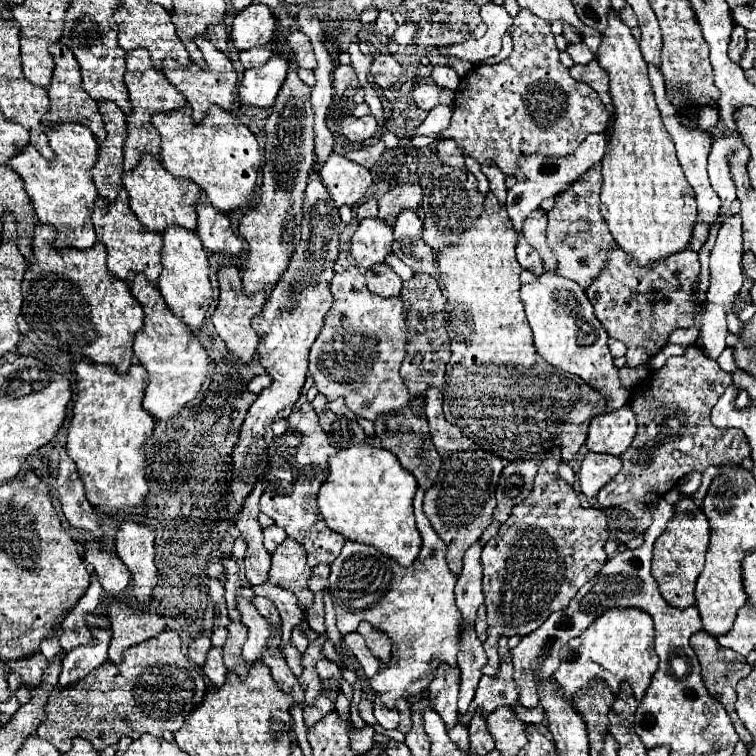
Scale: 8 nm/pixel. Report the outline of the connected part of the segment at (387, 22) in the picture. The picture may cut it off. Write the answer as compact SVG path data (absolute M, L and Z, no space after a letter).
M380 10L378 20L376 20L376 28L378 28L378 32L382 32L384 36L390 36L390 34L396 32L396 26L398 26L398 24L396 24L392 12L390 12L390 10Z

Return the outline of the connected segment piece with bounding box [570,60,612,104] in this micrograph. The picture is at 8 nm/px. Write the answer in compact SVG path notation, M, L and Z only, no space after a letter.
M592 60L590 64L584 64L584 66L582 64L574 64L570 68L570 76L574 80L578 80L578 82L586 82L592 90L596 90L598 96L600 96L600 100L604 104L612 102L610 94L608 94L608 76L606 76L606 70L600 64L596 64L596 60Z

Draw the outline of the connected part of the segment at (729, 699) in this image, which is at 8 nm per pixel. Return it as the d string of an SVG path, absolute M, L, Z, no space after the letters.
M704 630L696 632L696 634L690 638L690 644L692 644L692 648L694 648L694 652L696 652L698 660L700 660L700 666L702 666L702 680L704 680L704 684L706 684L710 696L714 696L716 700L722 702L724 710L726 710L728 716L732 718L732 724L734 724L734 728L736 728L740 740L742 740L746 746L750 746L750 744L752 744L752 736L748 734L748 730L744 728L744 724L738 720L734 706L736 706L736 684L752 670L752 666L748 666L746 658L744 658L744 656L738 656L738 652L734 652L734 650L730 650L730 648L722 648L722 646L718 644L718 640L716 640L714 636L710 636L708 632L704 632Z

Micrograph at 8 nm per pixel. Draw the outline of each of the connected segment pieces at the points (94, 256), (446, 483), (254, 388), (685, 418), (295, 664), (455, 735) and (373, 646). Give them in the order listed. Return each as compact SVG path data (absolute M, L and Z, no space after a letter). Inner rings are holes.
M44 224L36 226L34 230L36 262L30 266L30 270L26 270L24 282L22 282L22 292L24 292L24 302L22 302L24 320L22 322L24 326L20 330L24 332L24 338L18 348L18 354L28 354L40 360L48 360L48 364L54 370L60 370L64 358L84 356L98 364L110 364L120 374L126 374L130 366L134 364L134 350L132 350L134 336L144 326L142 306L130 294L130 288L108 272L106 248L102 242L96 242L92 248L86 248L86 250L66 248L58 252L54 246L54 240L56 240L56 228L46 228Z
M434 386L428 388L426 417L430 424L432 444L436 446L436 450L442 458L442 468L438 472L438 480L432 484L430 490L426 490L424 514L428 516L436 534L448 546L448 554L446 554L448 568L454 574L460 574L464 552L482 536L486 526L492 522L492 512L496 506L494 490L496 490L498 476L500 476L502 468L506 466L506 462L502 458L492 456L490 452L478 448L472 440L468 440L460 432L460 428L450 426L443 414L442 398L442 393L438 388L434 388Z
M262 374L262 376L254 376L248 384L248 390L254 392L254 394L260 394L264 388L270 386L270 376L268 374Z
M688 346L684 354L672 356L666 360L666 364L650 374L650 380L636 388L630 396L630 406L638 420L638 432L634 436L634 442L630 448L620 456L622 468L620 472L598 492L600 506L618 506L628 500L652 504L658 502L668 490L672 490L678 480L692 472L692 470L706 470L708 466L736 466L744 458L750 456L750 448L746 444L746 436L738 432L736 428L716 428L710 422L710 410L718 402L718 398L724 394L724 390L732 384L732 374L724 372L716 360L708 358L700 346Z
M286 644L284 658L286 658L286 664L290 666L290 670L294 672L294 676L300 676L302 674L302 664L300 664L302 656L300 656L300 652L292 644Z
M456 722L456 726L450 730L450 738L460 746L460 748L468 748L468 738L470 738L470 734L468 734L468 724L464 724L464 722Z
M360 624L358 634L364 636L370 652L378 658L380 664L386 664L390 660L390 640L382 632L372 628L370 624Z

